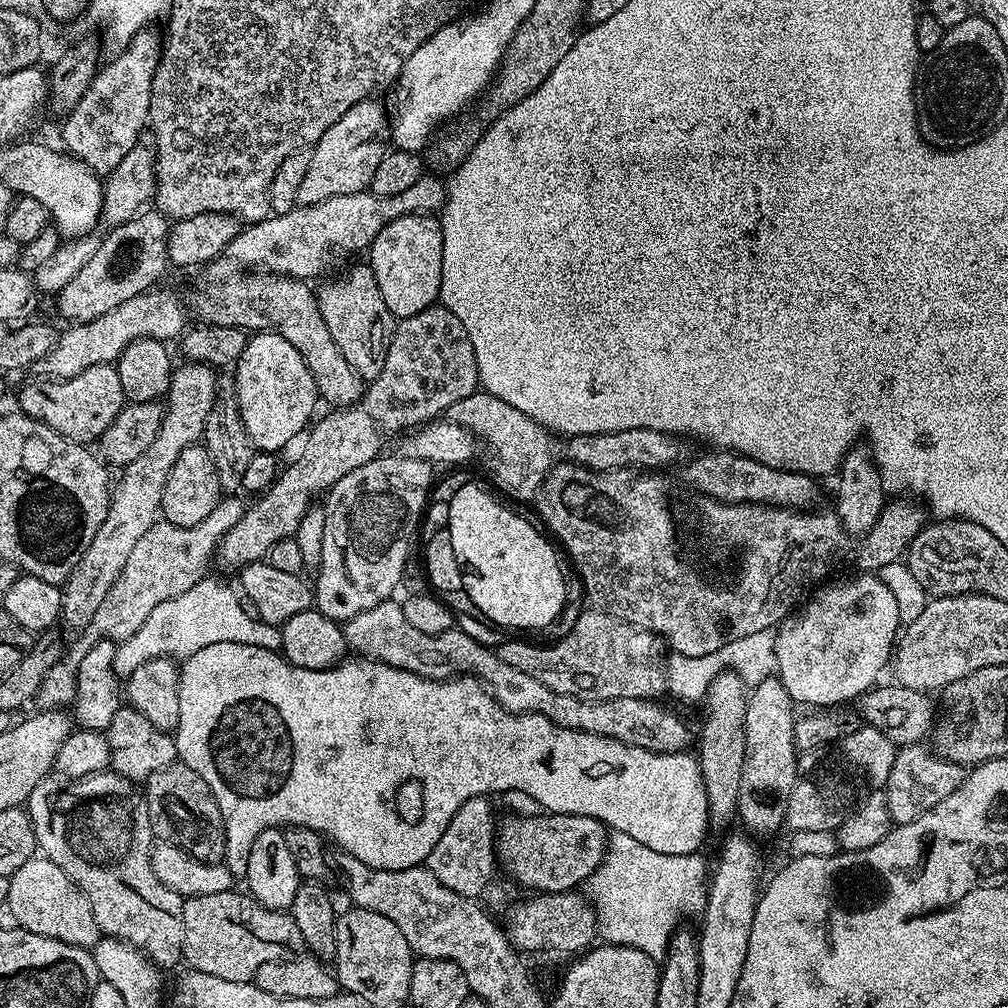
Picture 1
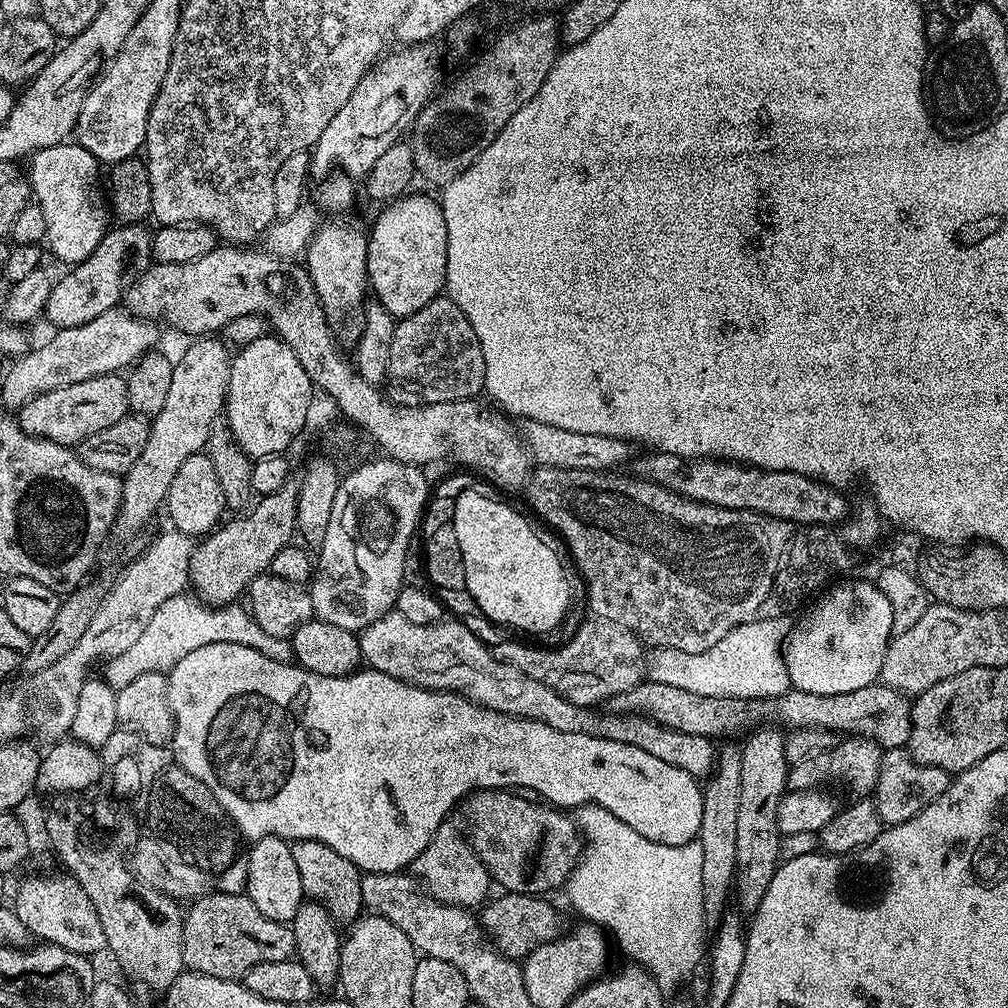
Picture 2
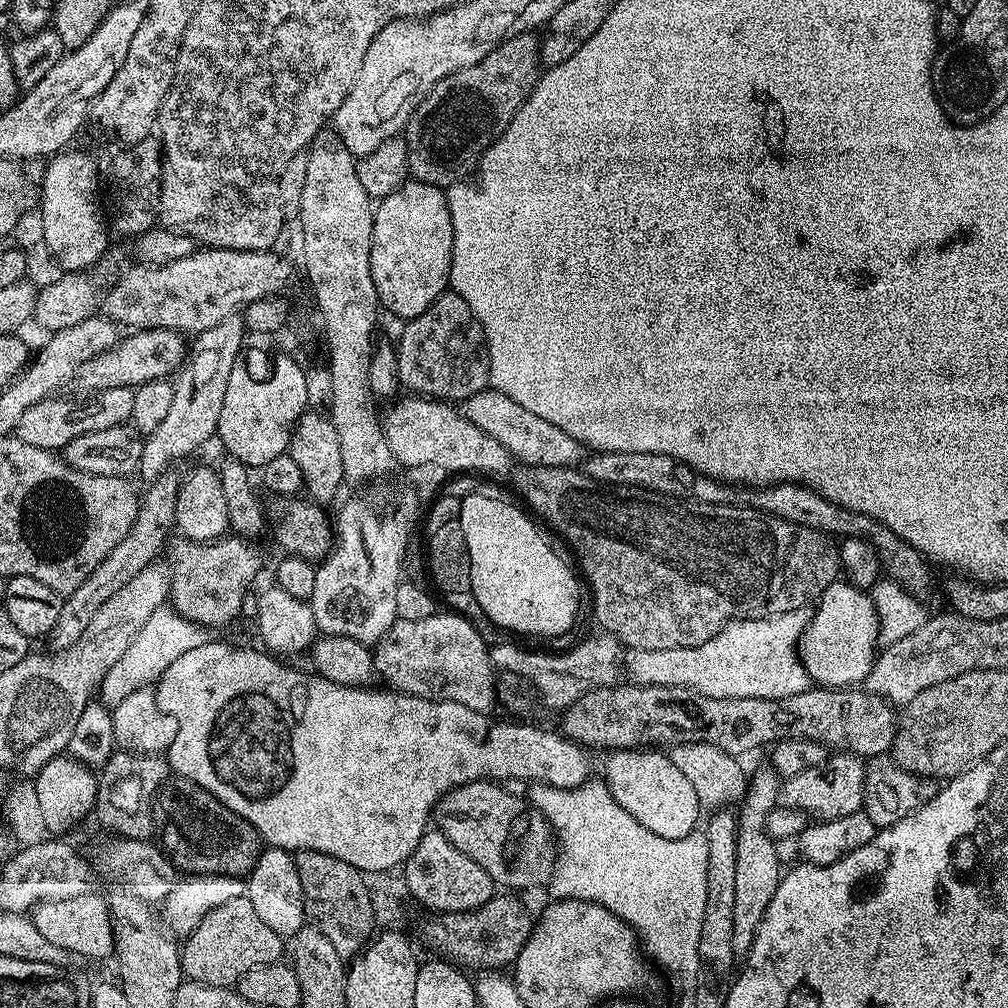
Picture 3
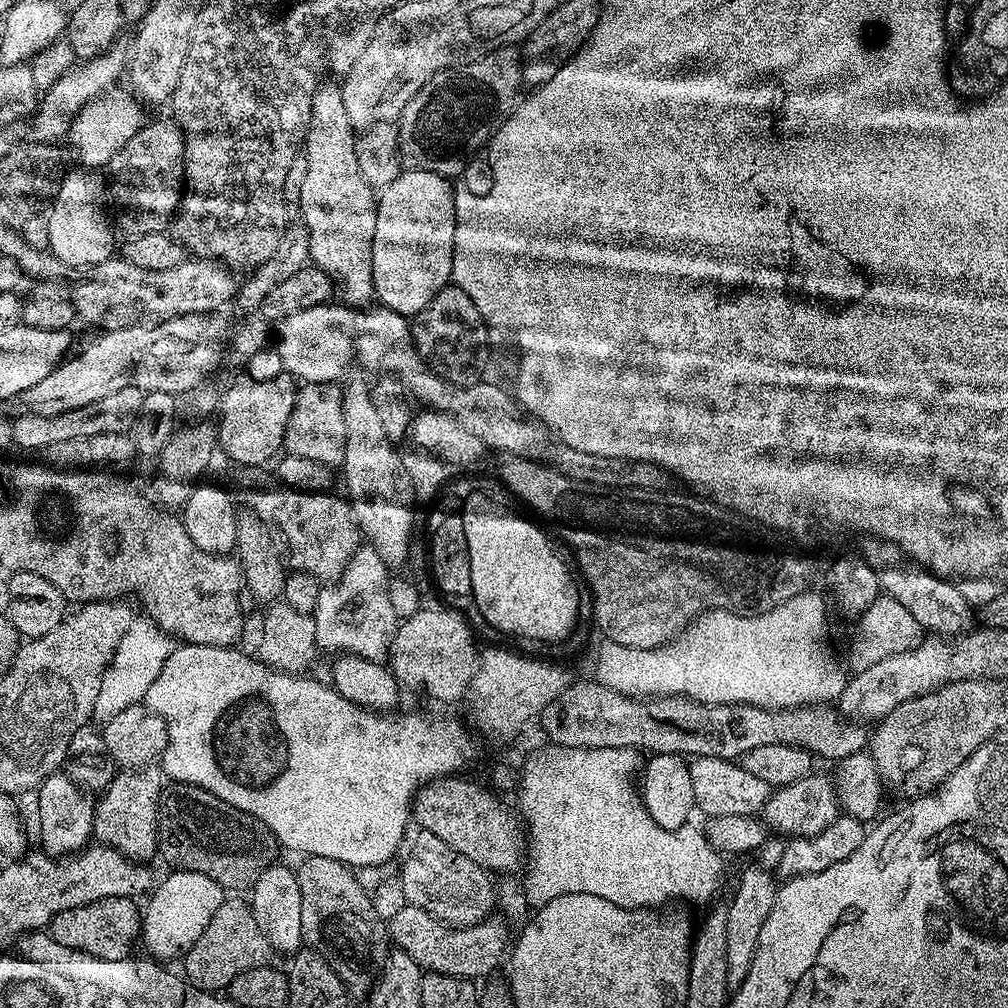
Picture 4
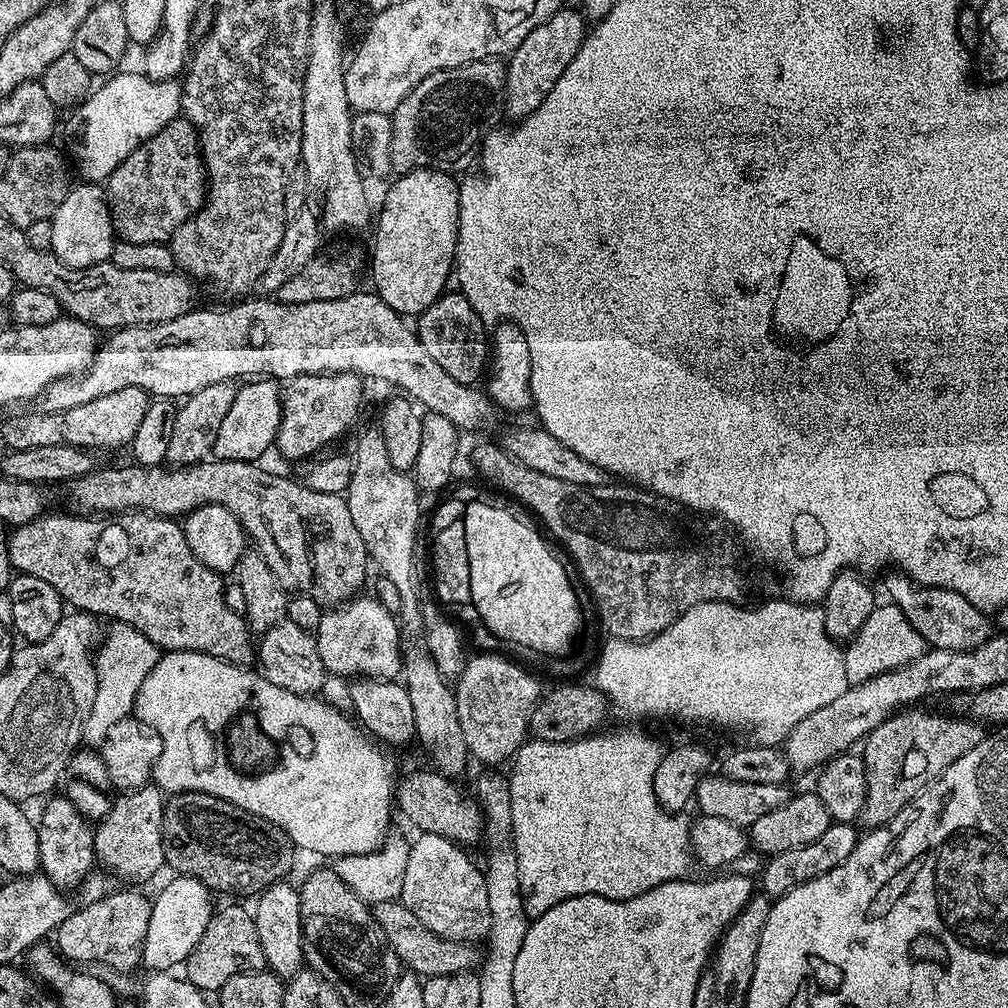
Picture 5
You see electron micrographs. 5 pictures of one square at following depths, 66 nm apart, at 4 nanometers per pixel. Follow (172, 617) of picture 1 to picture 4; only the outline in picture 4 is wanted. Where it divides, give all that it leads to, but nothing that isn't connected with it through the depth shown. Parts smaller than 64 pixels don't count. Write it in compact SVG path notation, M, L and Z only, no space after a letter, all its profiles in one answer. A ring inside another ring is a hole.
M133 619L130 630L122 634L112 661L102 674L102 686L98 686L98 699L94 702L92 720L101 725L108 724L110 718L122 714L122 710L141 703L147 697L150 685L162 670L162 666L166 666L166 658L170 658L173 647L173 637L159 628L153 620Z

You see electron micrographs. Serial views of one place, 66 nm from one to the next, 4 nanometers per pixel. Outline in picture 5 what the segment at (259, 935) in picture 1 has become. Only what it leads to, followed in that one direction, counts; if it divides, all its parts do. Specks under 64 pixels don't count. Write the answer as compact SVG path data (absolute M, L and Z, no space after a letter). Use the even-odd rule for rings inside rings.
M232 904L229 908L213 911L210 922L203 932L202 938L198 938L198 946L188 955L186 961L186 979L205 994L219 993L233 974L243 972L265 971L264 951L262 942L258 942L258 930L251 911L248 912L238 905Z

